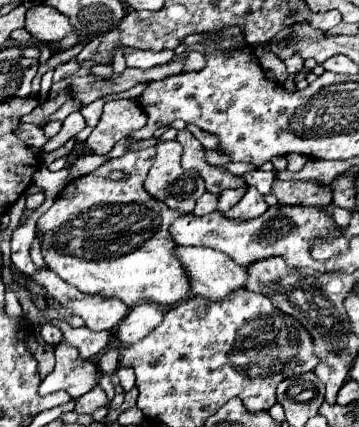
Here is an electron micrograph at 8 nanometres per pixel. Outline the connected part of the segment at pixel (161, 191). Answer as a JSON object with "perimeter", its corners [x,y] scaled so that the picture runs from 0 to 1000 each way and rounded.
{"perimeter":[[[493,330],[437,335],[437,368],[432,368],[432,382],[421,386],[421,396],[409,405],[404,443],[415,447],[415,457],[443,466],[465,485],[504,494],[504,499],[532,499],[538,485],[543,485],[543,471],[571,452],[571,429],[554,415],[554,405],[515,400],[504,391],[504,358],[510,358],[510,344]]]}

